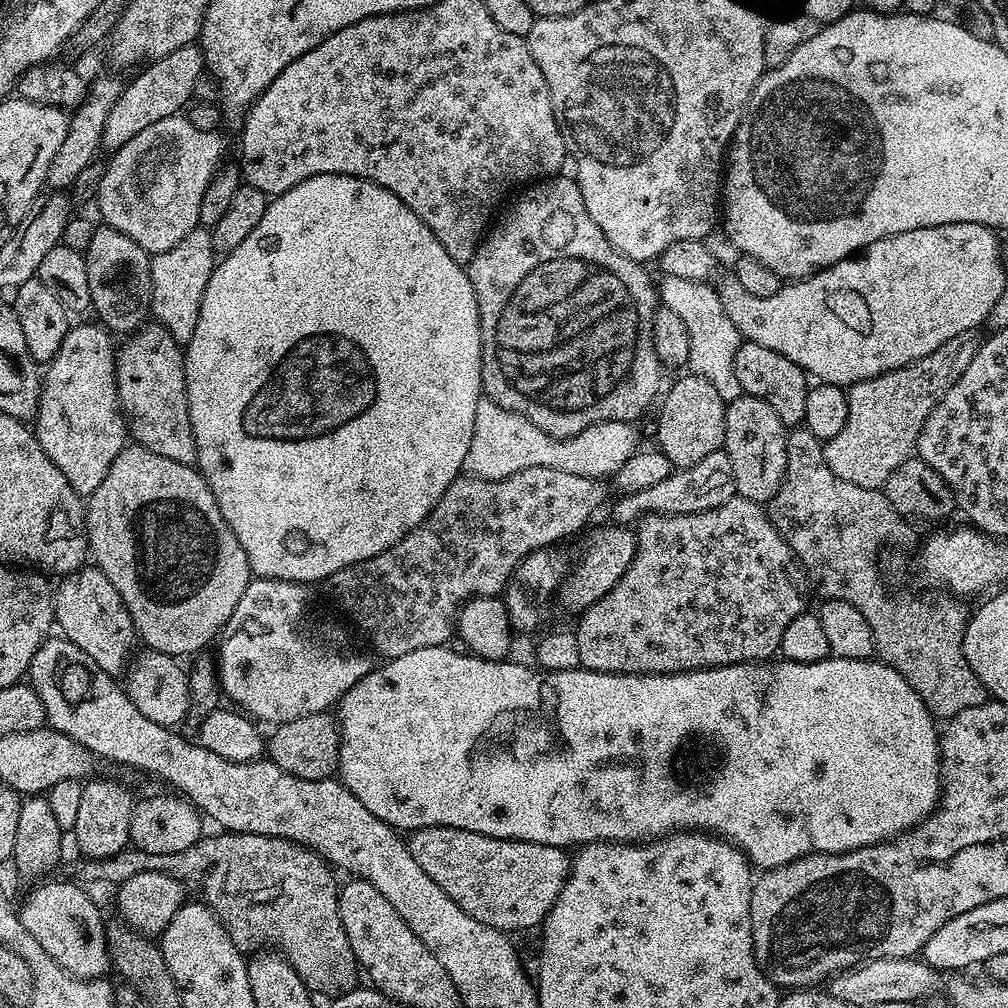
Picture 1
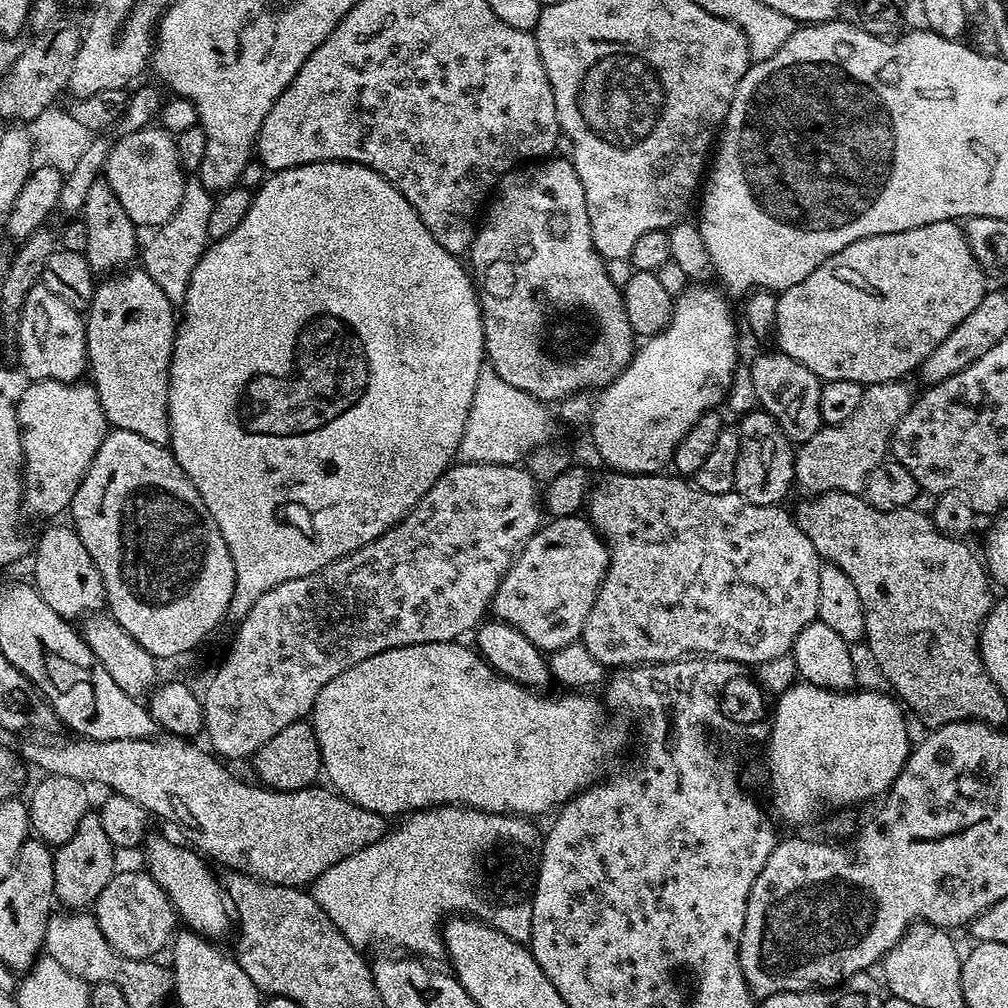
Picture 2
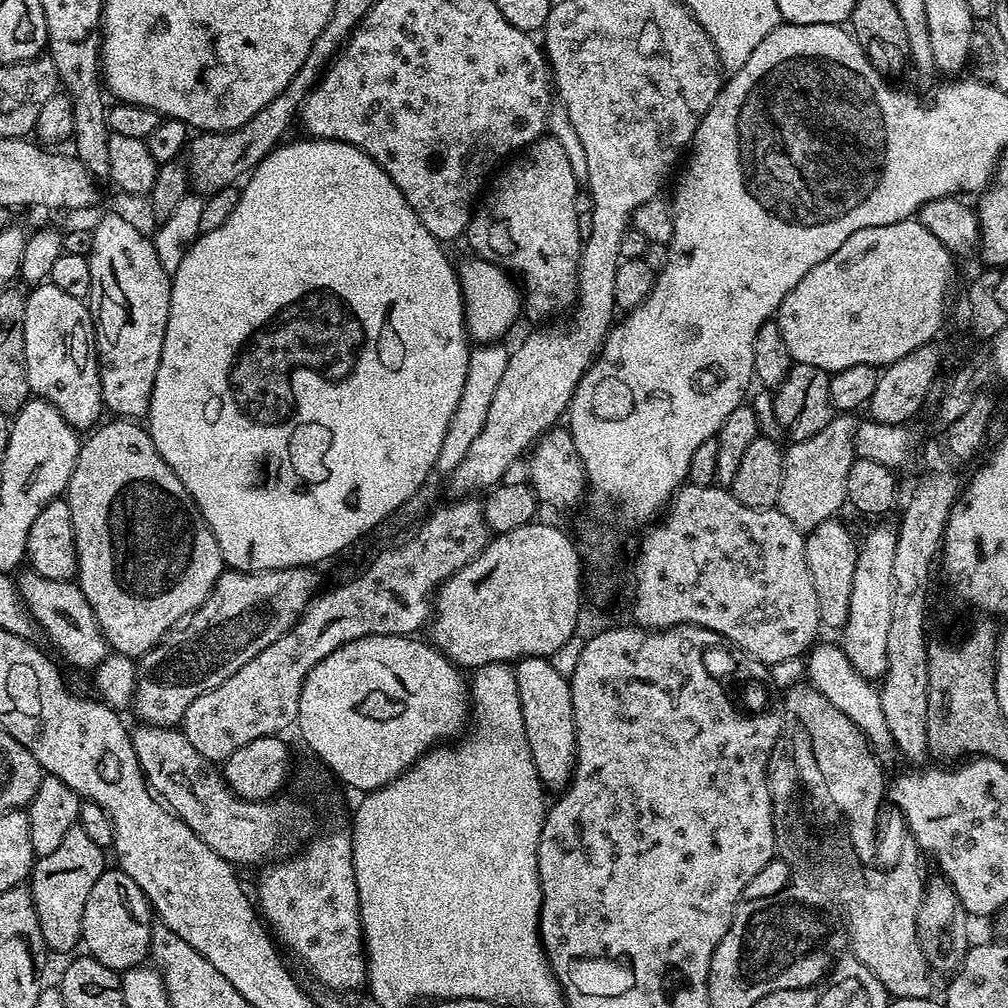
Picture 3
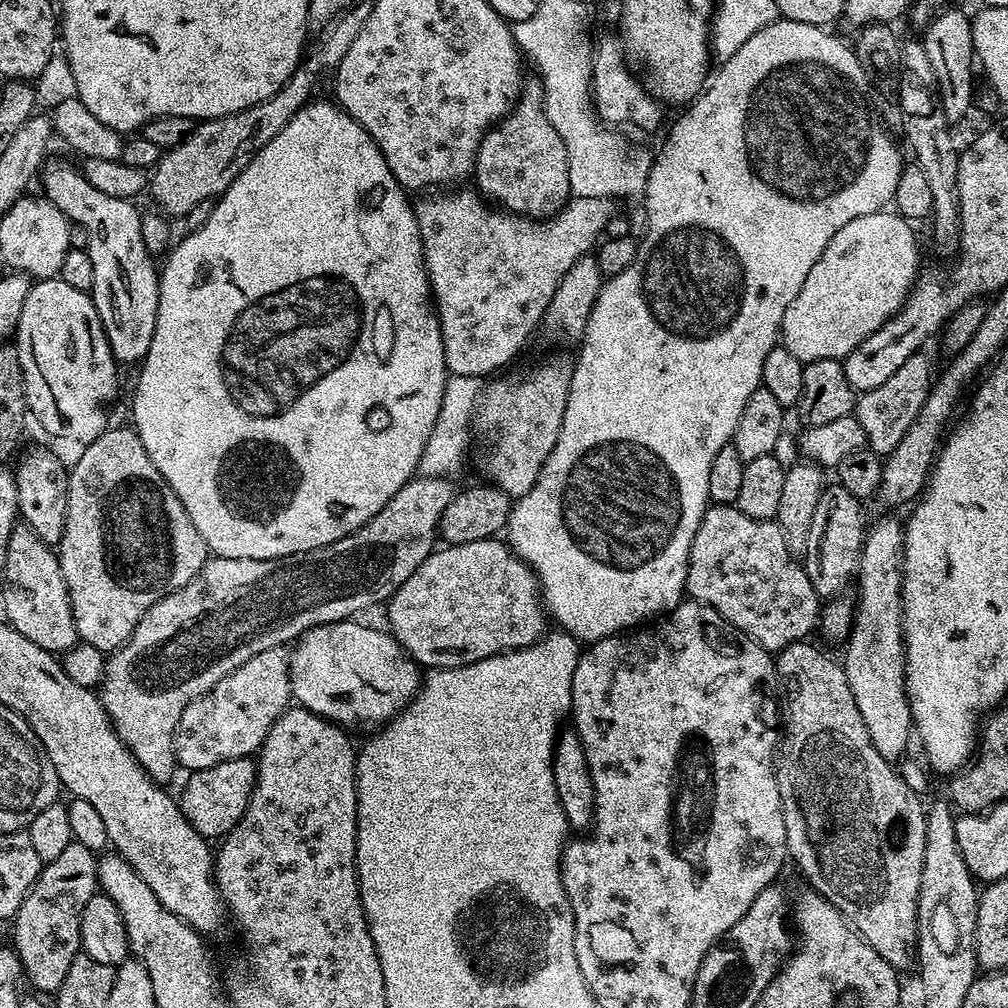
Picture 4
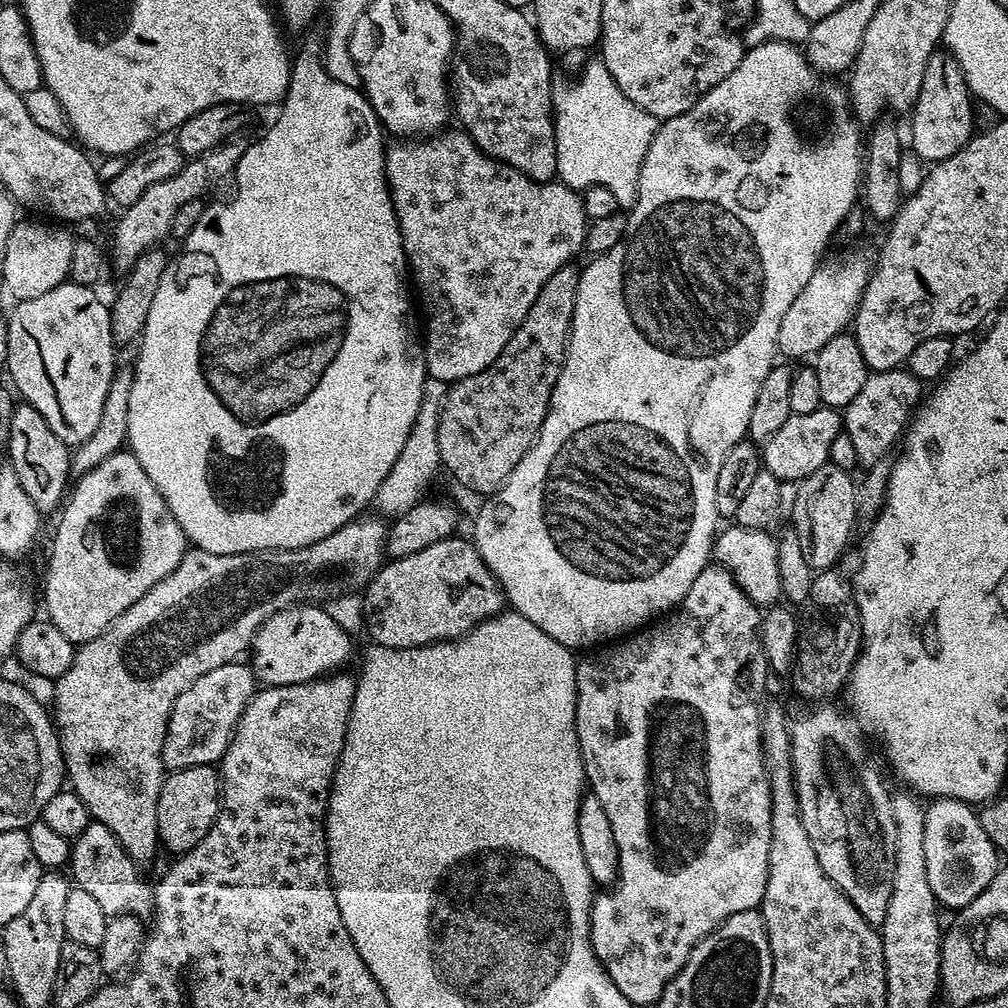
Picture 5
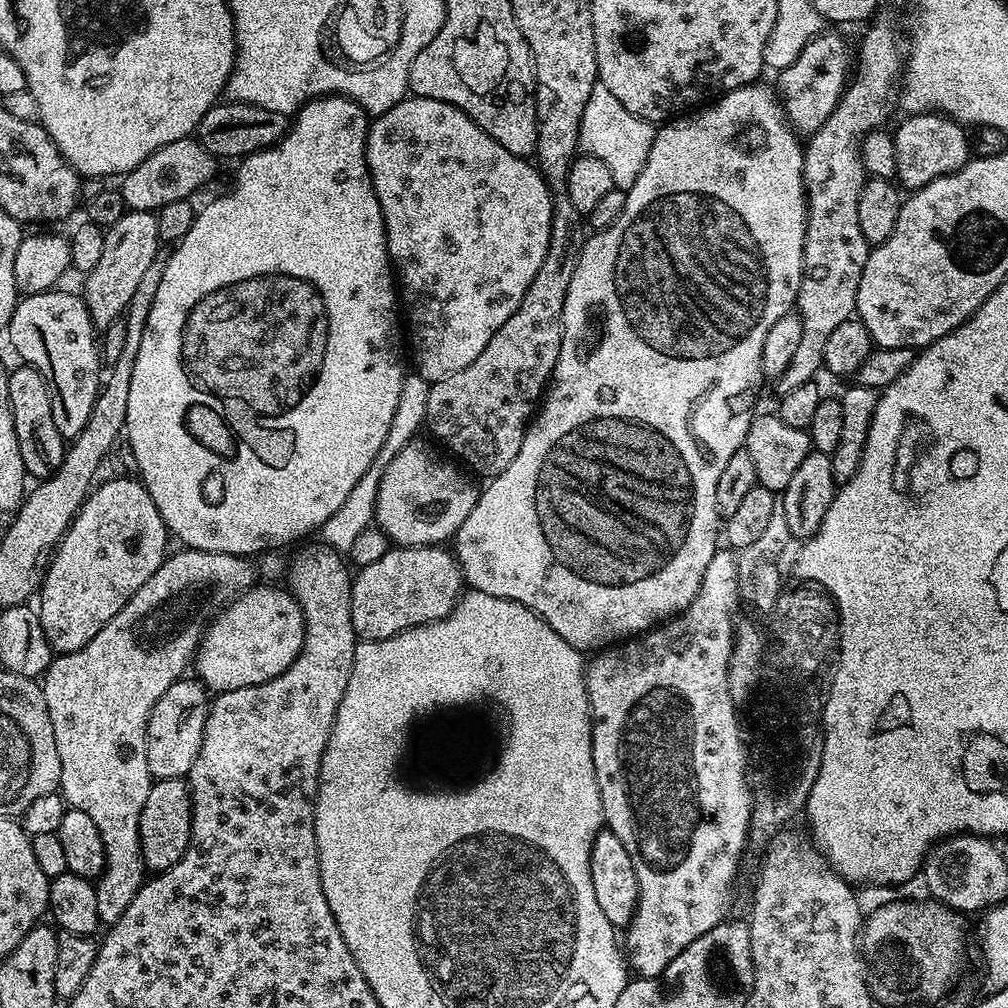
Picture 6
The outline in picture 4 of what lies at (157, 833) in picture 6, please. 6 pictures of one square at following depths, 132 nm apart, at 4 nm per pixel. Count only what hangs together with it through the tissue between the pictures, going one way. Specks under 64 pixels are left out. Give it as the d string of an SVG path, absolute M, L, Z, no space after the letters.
M243 756L230 762L218 762L206 770L198 770L187 777L178 803L186 822L205 838L223 838L242 818L250 794L256 785L256 760Z

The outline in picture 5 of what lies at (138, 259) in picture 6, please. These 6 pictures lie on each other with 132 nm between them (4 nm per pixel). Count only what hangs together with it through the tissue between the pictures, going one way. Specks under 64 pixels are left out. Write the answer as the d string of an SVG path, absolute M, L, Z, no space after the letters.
M243 135L233 136L224 144L219 144L214 150L204 153L199 158L189 159L166 182L154 182L150 190L138 198L130 207L119 213L120 221L116 224L116 234L112 240L112 252L110 248L110 260L116 263L120 274L127 273L135 264L135 260L142 254L146 254L152 248L157 247L159 240L169 239L172 227L174 226L174 214L178 214L181 206L186 202L199 200L205 194L204 191L211 186L215 180L224 180L235 173L242 154L248 149L249 141Z

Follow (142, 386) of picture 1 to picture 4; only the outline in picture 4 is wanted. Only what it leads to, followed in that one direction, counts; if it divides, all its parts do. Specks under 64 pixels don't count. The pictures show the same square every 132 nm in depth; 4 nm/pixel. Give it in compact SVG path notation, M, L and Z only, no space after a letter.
M49 159L42 169L43 195L64 212L72 224L86 230L87 250L90 262L94 262L94 286L90 295L98 310L112 357L120 366L139 365L150 350L150 338L154 338L160 293L157 261L142 242L139 225L141 209L136 209L132 200L110 198L110 194L102 194L102 190L90 186L77 165L75 168L60 159Z

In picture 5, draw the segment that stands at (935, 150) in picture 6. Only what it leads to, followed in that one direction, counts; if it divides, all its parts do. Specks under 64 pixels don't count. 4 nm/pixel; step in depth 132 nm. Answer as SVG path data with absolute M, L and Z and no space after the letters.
M947 51L933 52L926 66L926 74L922 74L922 90L918 90L916 104L910 113L911 151L929 165L958 154L958 150L962 150L962 146L966 146L974 135L972 104L974 105L974 100L968 91L968 84L964 81L960 65Z

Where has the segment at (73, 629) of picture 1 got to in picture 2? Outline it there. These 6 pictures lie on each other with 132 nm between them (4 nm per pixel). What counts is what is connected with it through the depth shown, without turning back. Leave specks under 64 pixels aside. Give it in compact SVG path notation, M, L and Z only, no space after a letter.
M67 523L64 524L56 524L53 528L46 529L37 540L35 537L30 580L38 590L38 594L42 594L42 599L52 607L54 614L64 617L69 622L74 622L78 616L82 618L87 614L99 613L105 607L106 601L102 586L102 574L98 574L98 566L94 566L94 558L90 558L86 546L82 546L82 538L78 538L76 529Z

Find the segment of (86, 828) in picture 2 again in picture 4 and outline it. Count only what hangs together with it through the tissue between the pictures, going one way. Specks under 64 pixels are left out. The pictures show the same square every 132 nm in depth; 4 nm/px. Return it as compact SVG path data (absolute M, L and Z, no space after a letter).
M73 843L54 858L54 862L43 865L34 882L34 886L26 894L22 906L16 911L11 921L12 941L11 947L20 960L23 975L37 988L35 991L54 994L62 986L66 974L70 971L70 962L74 962L76 956L81 955L80 947L80 923L82 922L82 910L86 910L86 902L90 902L92 896L97 895L98 885L96 882L97 853L86 850L86 846Z

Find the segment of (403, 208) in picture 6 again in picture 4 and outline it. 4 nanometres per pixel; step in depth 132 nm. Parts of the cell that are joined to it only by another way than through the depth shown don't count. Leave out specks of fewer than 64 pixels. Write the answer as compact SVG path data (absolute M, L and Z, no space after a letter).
M444 190L420 198L425 200L415 201L418 234L422 238L424 265L432 288L436 317L440 319L444 361L449 373L488 378L507 369L507 364L531 338L532 331L541 327L558 282L562 282L566 270L570 270L578 258L589 255L597 247L608 220L618 212L618 204L613 199L572 196L559 212L535 220L489 206L479 191L456 191L460 190Z

